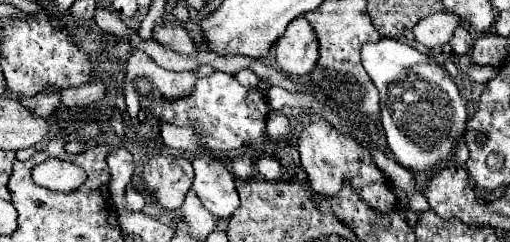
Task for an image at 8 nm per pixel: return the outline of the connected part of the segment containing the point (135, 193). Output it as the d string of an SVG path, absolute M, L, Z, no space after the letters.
M140 186L126 190L126 202L128 202L128 210L142 210L146 206L144 192L140 190Z

